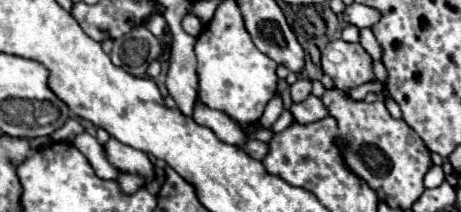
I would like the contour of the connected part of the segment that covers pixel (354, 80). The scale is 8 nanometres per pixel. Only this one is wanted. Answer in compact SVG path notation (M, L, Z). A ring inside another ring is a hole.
M340 38L322 50L322 70L342 90L356 88L374 78L370 54L360 44L348 44Z

